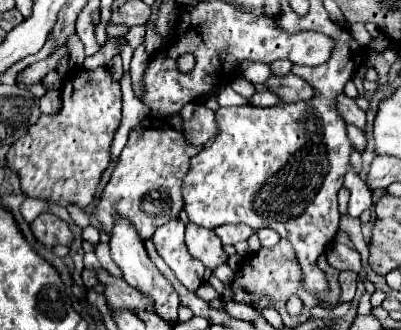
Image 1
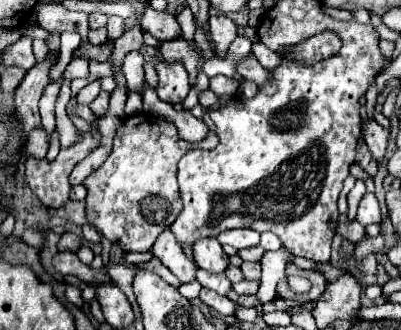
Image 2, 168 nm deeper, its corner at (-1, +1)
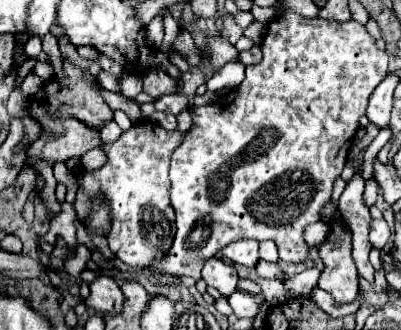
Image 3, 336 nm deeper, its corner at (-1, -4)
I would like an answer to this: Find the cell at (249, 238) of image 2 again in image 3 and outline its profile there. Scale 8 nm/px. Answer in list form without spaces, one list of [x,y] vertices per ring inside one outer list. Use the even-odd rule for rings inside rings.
[[[237,240],[223,248],[223,256],[243,264],[243,266],[257,266],[259,262],[259,242],[257,240]]]

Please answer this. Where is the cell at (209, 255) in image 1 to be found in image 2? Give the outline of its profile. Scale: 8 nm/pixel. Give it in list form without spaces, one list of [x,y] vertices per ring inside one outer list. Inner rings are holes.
[[[215,237],[201,239],[197,245],[193,245],[193,259],[199,265],[199,269],[211,273],[223,273],[229,265],[229,257],[225,255],[225,251],[221,249]]]

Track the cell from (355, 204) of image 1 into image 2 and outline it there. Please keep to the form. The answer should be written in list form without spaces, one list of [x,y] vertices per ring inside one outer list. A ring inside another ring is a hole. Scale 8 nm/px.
[[[365,193],[359,209],[357,209],[357,221],[365,227],[369,223],[379,223],[381,221],[381,211],[379,211],[379,201],[373,193]]]

